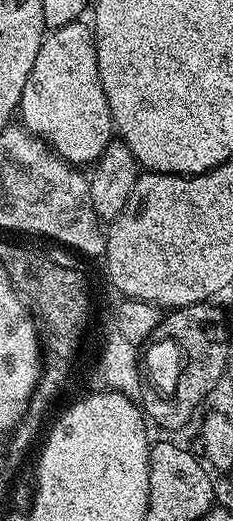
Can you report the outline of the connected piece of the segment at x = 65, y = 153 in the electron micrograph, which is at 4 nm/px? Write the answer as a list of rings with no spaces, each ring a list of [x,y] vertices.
[[[88,23],[52,29],[41,41],[35,66],[31,66],[27,86],[23,86],[19,120],[32,136],[44,140],[57,155],[74,166],[92,165],[115,139],[113,115],[99,78],[97,41]]]

